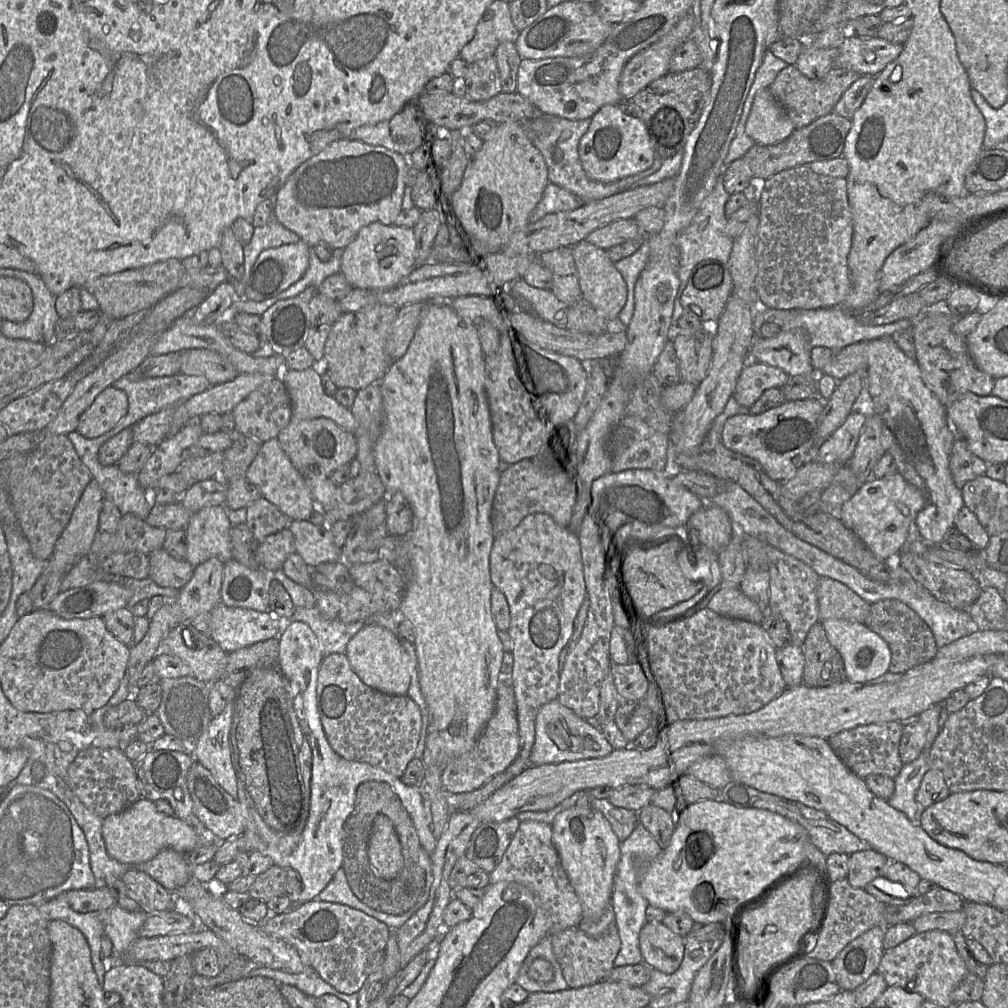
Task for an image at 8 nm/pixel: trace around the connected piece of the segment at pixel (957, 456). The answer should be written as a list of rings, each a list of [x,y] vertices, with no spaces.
[[[954,440],[953,450],[950,456],[950,471],[958,488],[969,481],[986,475],[987,462],[972,453],[965,440]]]

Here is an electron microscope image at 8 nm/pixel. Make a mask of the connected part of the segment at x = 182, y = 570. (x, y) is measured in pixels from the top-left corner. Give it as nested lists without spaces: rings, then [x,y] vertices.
[[[160,548],[149,555],[149,578],[161,587],[181,590],[192,578],[193,566],[186,561],[178,561],[165,549]]]

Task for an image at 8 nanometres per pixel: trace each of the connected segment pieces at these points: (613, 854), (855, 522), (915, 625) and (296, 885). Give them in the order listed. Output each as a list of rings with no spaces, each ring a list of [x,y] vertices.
[[[573,806],[559,812],[551,824],[552,843],[559,855],[566,875],[582,905],[582,917],[599,920],[611,905],[611,894],[617,865],[620,861],[620,841],[611,829],[602,813],[592,807],[579,809]]]
[[[895,472],[880,478],[869,478],[838,511],[838,519],[853,531],[866,547],[882,560],[894,559],[908,542],[920,539],[915,520],[925,507],[925,494]]]
[[[886,599],[872,603],[864,625],[877,633],[888,644],[891,651],[889,666],[891,673],[904,673],[930,661],[935,658],[939,649],[929,626],[915,611],[900,600]]]
[[[273,864],[272,867],[257,876],[248,893],[250,897],[267,903],[275,897],[289,896],[291,893],[299,893],[300,890],[301,881],[296,871]]]

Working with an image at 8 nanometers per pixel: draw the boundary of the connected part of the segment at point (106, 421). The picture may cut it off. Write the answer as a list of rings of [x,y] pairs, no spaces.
[[[109,386],[93,401],[80,416],[76,431],[85,438],[97,438],[112,428],[128,410],[128,398],[124,391]]]

